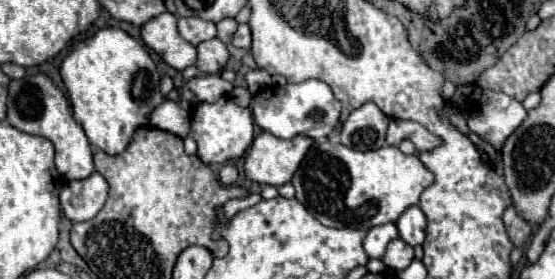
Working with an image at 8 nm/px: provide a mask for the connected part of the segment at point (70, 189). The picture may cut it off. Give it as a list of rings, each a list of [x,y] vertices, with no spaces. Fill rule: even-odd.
[[[94,172],[84,180],[68,182],[60,192],[60,206],[68,220],[92,220],[108,198],[108,184],[102,174]]]

